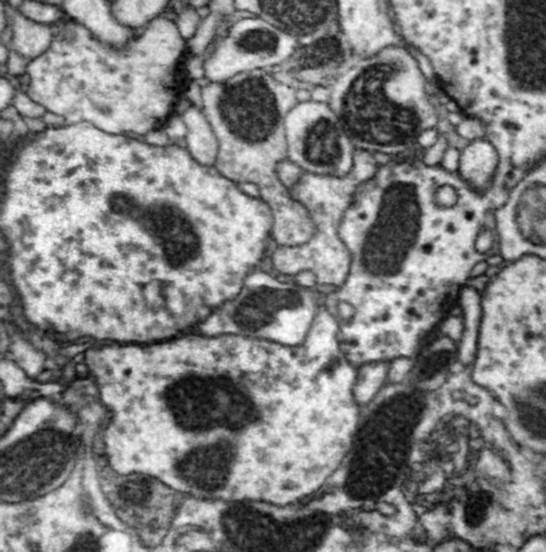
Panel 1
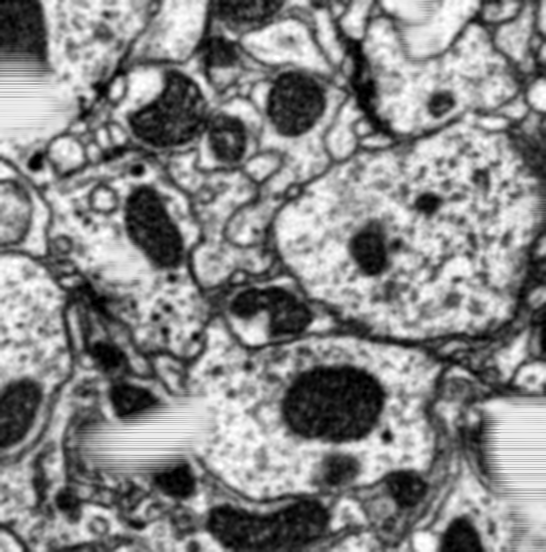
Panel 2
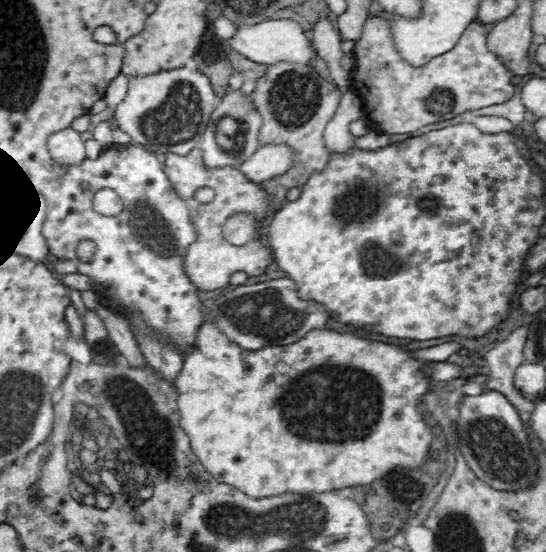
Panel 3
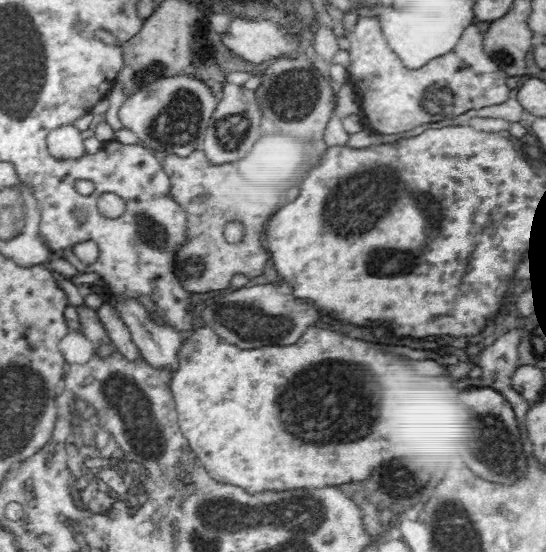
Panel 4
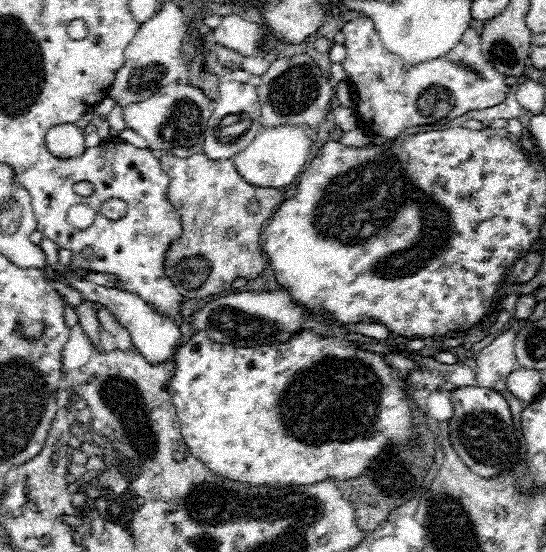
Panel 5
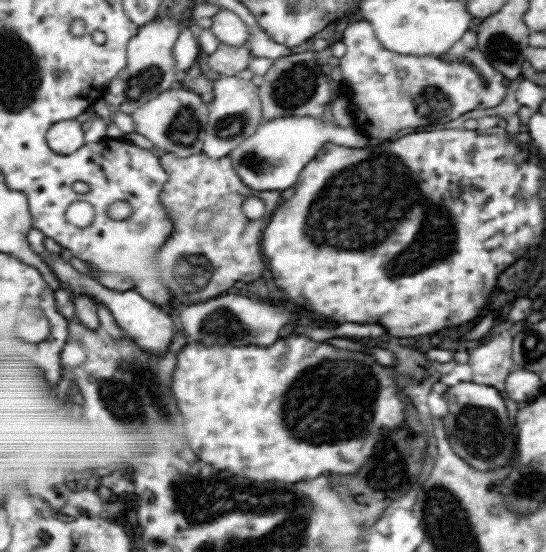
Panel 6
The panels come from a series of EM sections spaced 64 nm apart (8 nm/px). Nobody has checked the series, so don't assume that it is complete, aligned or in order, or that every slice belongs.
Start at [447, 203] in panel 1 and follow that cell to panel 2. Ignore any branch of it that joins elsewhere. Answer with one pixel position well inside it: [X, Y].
[103, 200]

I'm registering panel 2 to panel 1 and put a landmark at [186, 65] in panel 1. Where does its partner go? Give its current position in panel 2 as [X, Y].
[359, 65]

